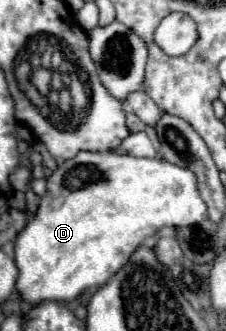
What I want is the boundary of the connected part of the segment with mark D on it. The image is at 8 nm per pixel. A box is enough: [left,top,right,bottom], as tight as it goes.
[16,150,206,302]

